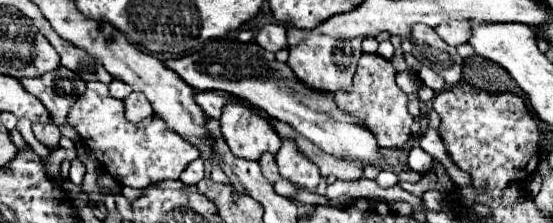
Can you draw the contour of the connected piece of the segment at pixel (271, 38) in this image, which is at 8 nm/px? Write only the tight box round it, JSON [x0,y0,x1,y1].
[255,22,287,52]

